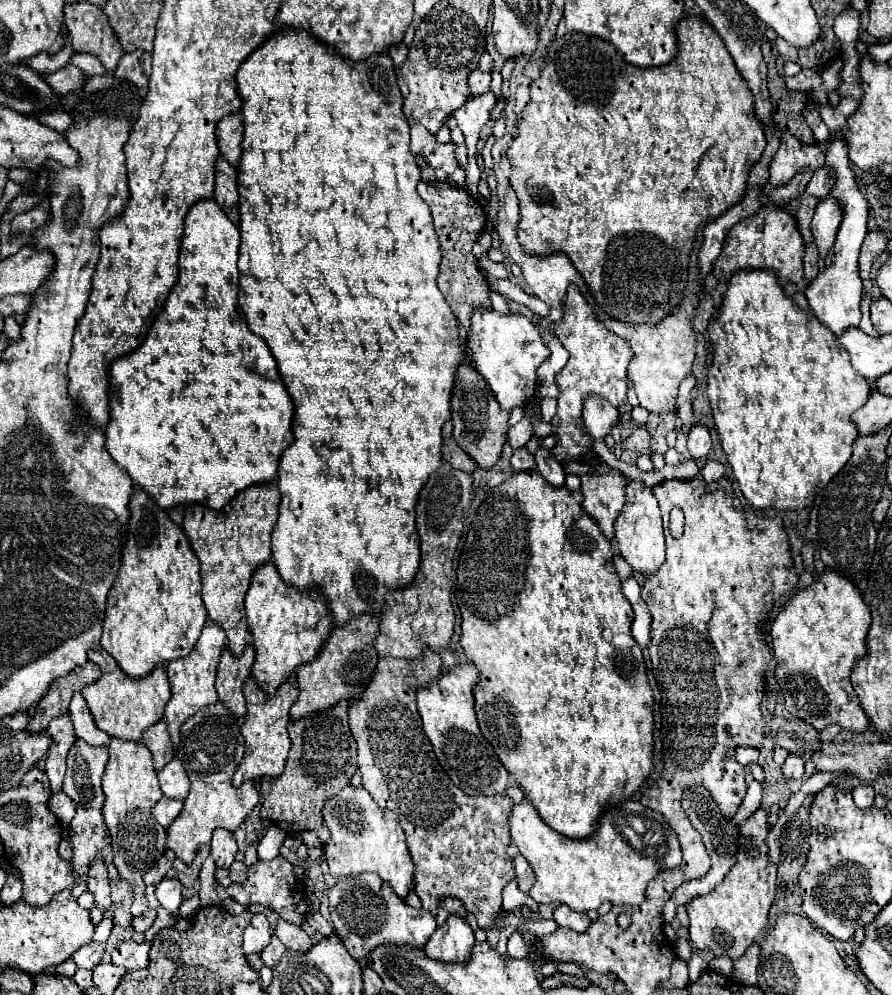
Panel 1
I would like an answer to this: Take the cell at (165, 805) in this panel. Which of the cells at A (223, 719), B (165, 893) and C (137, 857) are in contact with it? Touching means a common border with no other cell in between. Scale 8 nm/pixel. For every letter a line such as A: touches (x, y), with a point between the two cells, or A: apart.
A: touches (176, 816)
B: apart
C: touches (153, 815)

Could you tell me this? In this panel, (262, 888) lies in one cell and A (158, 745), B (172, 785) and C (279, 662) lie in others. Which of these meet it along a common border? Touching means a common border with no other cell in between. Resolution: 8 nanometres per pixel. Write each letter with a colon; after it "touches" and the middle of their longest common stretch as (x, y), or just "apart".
A: apart
B: apart
C: apart

